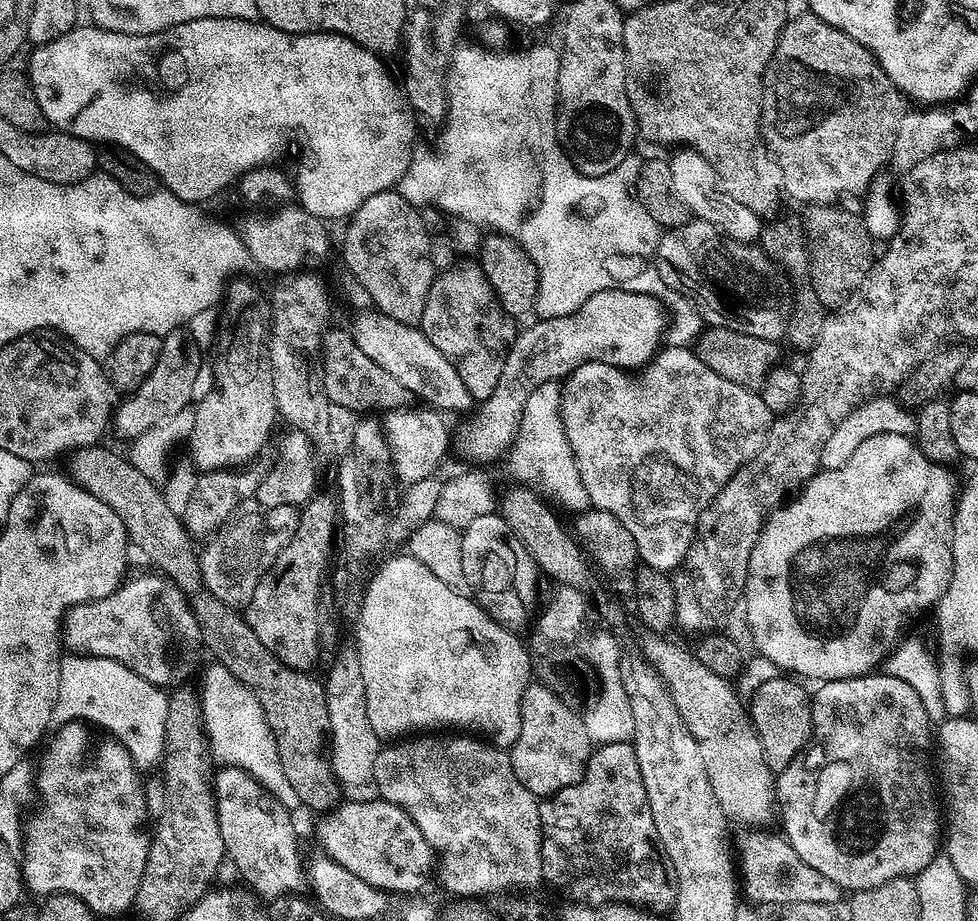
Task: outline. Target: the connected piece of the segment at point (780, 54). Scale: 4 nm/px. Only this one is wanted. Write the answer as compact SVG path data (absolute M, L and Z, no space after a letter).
M806 12L802 16L789 19L781 33L781 40L776 47L776 53L772 55L770 65L770 79L764 85L764 101L760 111L760 133L764 136L764 142L768 145L768 150L773 156L773 160L779 166L781 177L781 189L783 193L798 201L801 204L830 204L840 196L856 196L867 193L872 180L881 170L882 166L891 161L893 144L897 138L898 124L910 110L907 97L896 88L890 78L882 70L880 64L873 58L872 52L866 50L861 43L854 41L849 35L843 34L836 27L822 22L820 18L812 12Z

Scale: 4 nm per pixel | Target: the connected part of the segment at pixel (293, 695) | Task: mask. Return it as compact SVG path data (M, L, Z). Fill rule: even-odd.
M200 595L195 597L194 610L204 634L204 645L215 663L226 666L226 670L258 698L278 742L282 768L286 770L286 778L290 778L290 786L302 794L341 791L342 785L332 769L331 755L326 751L332 726L325 685L316 681L312 672L294 670L270 654L237 609L218 602L213 596Z

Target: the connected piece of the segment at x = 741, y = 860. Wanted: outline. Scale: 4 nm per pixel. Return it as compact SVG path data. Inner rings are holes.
M744 830L740 837L735 837L734 848L738 853L738 876L742 881L743 897L751 903L814 903L828 905L836 903L842 890L814 866L806 866L802 858L790 846L790 842L780 834L764 830Z

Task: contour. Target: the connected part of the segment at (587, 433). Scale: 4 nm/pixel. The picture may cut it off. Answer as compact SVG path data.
M665 347L656 359L647 365L644 372L646 376L638 380L635 380L632 377L635 375L629 374L625 369L603 364L601 360L586 362L567 376L563 381L560 394L560 417L566 430L566 438L570 442L570 450L576 459L576 469L580 475L580 481L582 486L586 486L586 494L591 507L601 512L614 514L614 518L618 518L618 522L622 522L622 526L626 526L626 530L630 530L630 534L634 534L634 542L640 551L641 561L645 565L648 564L647 567L651 571L665 574L675 573L683 565L692 541L698 535L697 525L699 525L704 511L711 506L712 501L730 482L732 475L748 460L752 460L756 456L756 451L764 444L767 430L774 419L772 411L768 409L759 392L751 392L742 386L734 386L734 382L722 378L722 374L716 374L710 366L706 366L706 362L702 362L693 349L692 352L688 349L691 347L682 347L686 348Z

